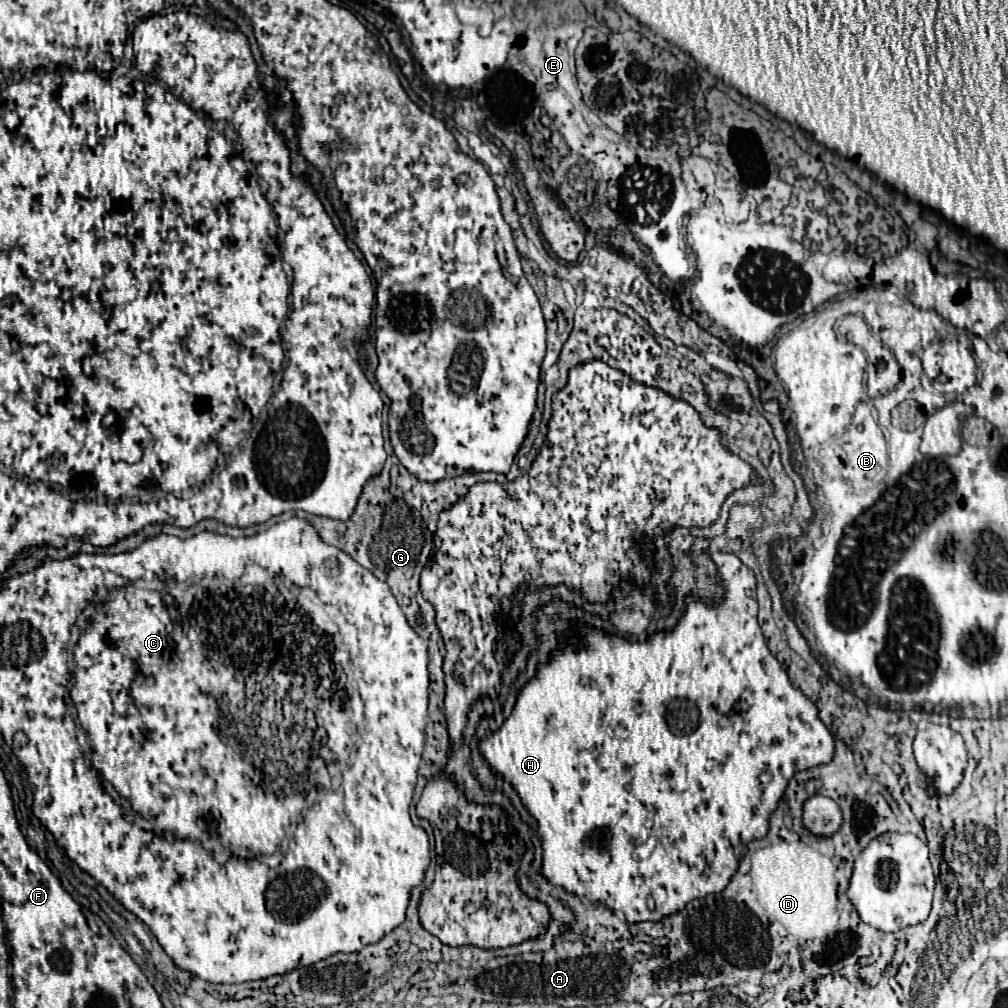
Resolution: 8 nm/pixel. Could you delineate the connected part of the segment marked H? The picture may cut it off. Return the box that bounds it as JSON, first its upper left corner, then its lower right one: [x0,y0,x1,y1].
[479,553,833,923]

